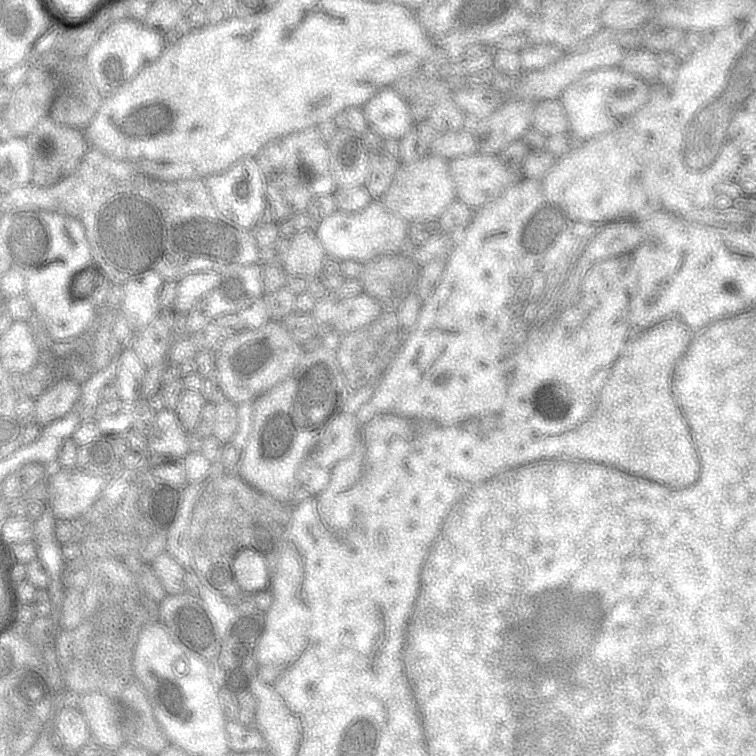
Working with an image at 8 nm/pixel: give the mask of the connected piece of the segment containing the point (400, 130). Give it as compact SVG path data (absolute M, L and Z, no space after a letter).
M391 86L381 88L362 110L368 127L384 139L400 141L415 126L409 105Z

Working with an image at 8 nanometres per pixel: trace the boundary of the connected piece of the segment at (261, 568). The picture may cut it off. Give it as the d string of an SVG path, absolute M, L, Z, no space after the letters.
M253 550L239 551L233 560L236 582L242 590L258 592L267 585L267 569L263 558Z

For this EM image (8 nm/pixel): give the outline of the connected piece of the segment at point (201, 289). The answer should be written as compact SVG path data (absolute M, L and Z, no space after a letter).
M196 272L178 282L174 307L179 312L188 313L197 299L205 292L218 286L220 273Z

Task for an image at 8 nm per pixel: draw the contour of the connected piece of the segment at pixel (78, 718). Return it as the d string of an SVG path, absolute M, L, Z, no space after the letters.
M63 708L54 721L54 730L69 750L79 750L90 737L90 728L82 713Z

